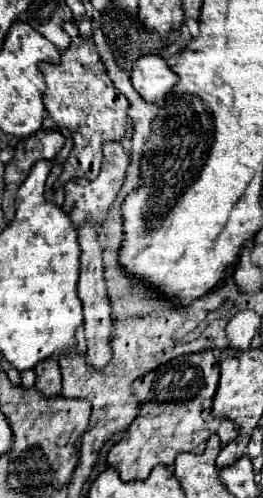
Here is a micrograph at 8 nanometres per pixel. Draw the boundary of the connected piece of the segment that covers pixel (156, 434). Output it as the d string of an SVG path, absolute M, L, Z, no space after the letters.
M212 351L190 353L188 357L176 357L160 369L146 373L132 383L132 393L140 397L140 413L122 433L122 439L108 451L108 467L116 469L124 481L146 479L156 465L174 465L180 451L202 453L206 439L216 431L218 423L210 415L216 381L220 377L218 361Z

